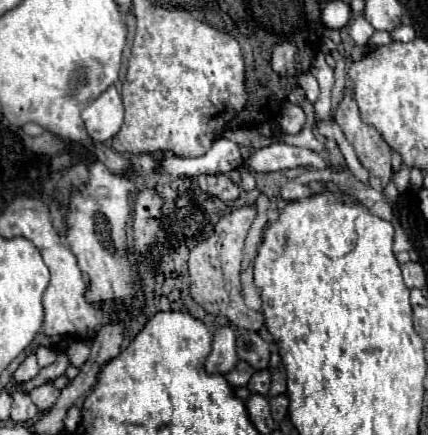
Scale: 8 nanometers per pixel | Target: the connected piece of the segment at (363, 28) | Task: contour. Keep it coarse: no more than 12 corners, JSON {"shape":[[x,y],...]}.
{"shape":[[363,16],[355,18],[349,34],[355,44],[367,46],[373,28]]}

